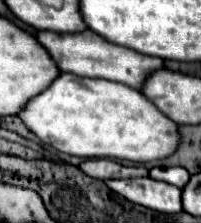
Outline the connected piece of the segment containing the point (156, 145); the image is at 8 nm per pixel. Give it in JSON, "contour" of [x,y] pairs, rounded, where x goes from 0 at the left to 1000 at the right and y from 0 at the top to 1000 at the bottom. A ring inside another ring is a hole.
{"contour":[[[303,332],[224,413],[154,439],[95,529],[204,637],[393,709],[761,726],[871,691],[900,646],[891,565],[692,404],[373,332]]]}

